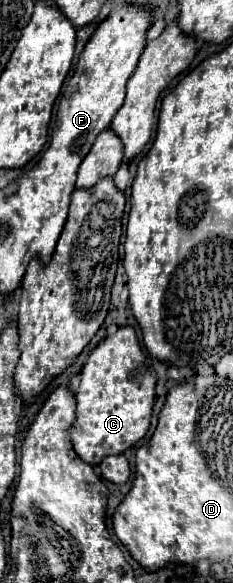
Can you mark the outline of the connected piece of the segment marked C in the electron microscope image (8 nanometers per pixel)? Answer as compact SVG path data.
M131 326L119 328L91 350L81 370L81 386L75 396L77 420L71 426L73 448L83 462L97 466L105 456L123 454L147 434L155 404L155 384L151 360L143 354Z

